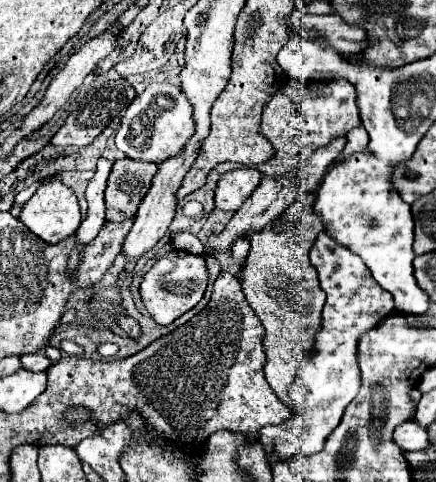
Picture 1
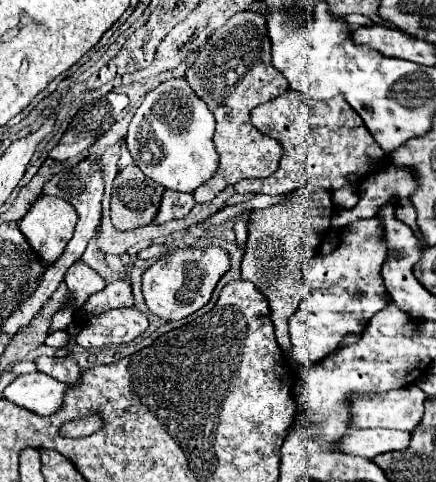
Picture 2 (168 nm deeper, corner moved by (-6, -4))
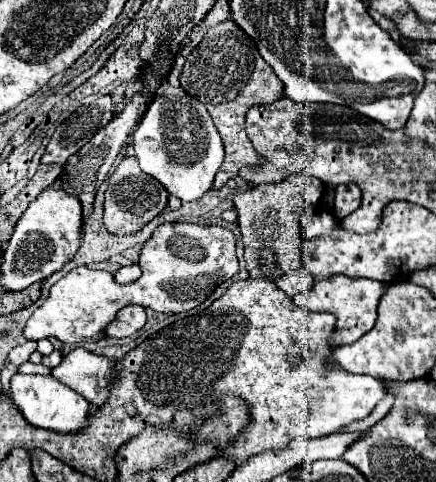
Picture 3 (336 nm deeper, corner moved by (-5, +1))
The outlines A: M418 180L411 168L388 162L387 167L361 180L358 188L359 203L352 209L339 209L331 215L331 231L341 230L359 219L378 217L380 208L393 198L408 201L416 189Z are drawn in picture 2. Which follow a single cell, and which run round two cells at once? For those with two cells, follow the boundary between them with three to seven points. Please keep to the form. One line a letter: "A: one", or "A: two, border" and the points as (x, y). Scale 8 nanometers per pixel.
A: one

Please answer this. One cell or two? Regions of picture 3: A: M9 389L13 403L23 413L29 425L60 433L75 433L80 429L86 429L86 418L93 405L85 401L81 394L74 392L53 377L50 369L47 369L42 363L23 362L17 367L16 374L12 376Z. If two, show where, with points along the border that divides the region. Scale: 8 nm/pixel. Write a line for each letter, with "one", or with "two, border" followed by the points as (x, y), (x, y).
A: two, border (16, 373), (33, 373), (49, 373)

